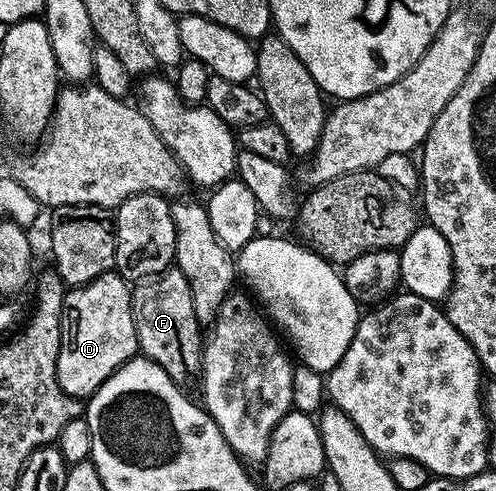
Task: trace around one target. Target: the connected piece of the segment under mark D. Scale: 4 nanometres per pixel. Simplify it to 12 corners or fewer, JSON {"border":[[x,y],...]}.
{"border":[[111,270],[67,291],[56,370],[93,396],[139,347],[131,289]]}

